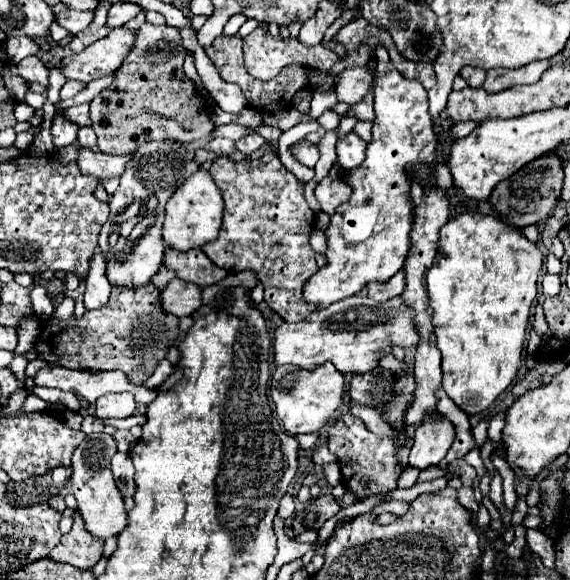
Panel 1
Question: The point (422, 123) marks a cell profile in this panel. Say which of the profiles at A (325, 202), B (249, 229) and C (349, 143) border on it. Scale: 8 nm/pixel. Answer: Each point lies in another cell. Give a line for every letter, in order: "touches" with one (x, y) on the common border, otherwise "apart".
A: touches (348, 198)
B: touches (303, 289)
C: touches (363, 159)

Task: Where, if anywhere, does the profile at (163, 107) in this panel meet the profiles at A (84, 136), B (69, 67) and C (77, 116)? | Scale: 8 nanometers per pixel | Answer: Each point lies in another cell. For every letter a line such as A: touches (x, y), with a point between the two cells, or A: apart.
A: touches (95, 134)
B: touches (127, 53)
C: touches (90, 114)

